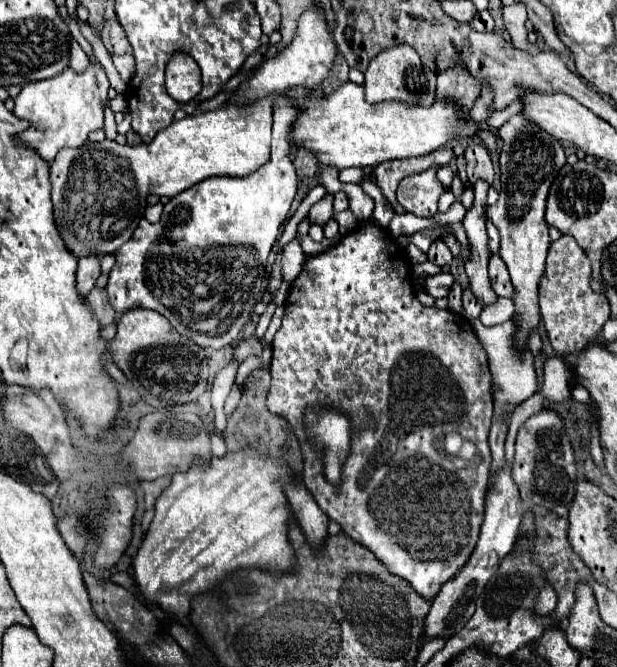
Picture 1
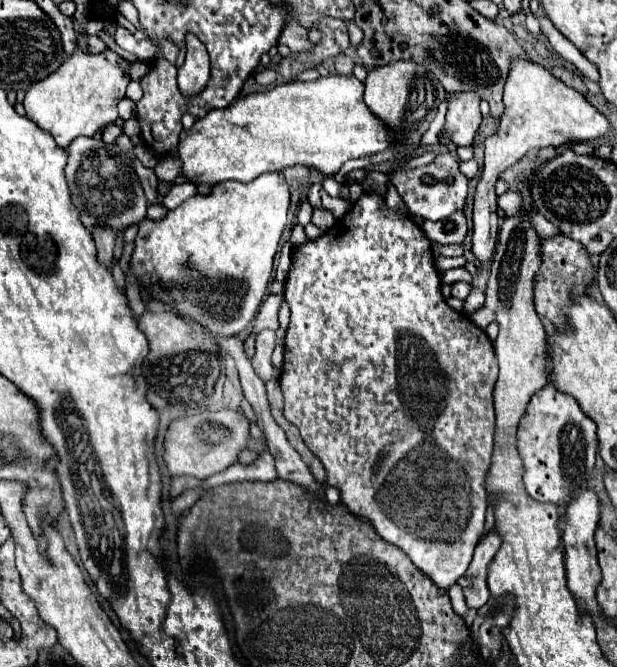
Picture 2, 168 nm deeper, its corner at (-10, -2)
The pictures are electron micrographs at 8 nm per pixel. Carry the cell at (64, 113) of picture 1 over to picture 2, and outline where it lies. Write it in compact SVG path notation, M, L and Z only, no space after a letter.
M78 49L72 57L66 57L56 73L30 85L24 99L26 117L46 129L62 149L66 149L78 135L94 137L98 129L118 119L116 105L124 97L130 83L126 65L128 61L116 55L112 49L98 55L82 53Z

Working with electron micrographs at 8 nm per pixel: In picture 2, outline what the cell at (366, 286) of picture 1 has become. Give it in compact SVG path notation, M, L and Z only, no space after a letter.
M364 193L352 205L352 211L344 219L336 221L336 225L328 229L324 237L296 247L284 287L284 297L292 313L286 331L284 367L280 375L284 393L284 417L300 429L300 435L308 449L322 461L326 469L326 487L336 487L340 491L340 503L346 505L356 517L370 523L384 541L402 549L406 557L410 557L410 561L416 565L416 569L428 575L436 587L442 587L444 591L450 589L468 571L486 523L486 475L494 451L492 389L498 377L498 361L492 341L478 325L470 321L468 315L446 305L440 293L440 281L434 267L434 255L430 251L430 239L424 235L424 231L410 219L410 215L394 213L392 209L388 209L384 197L376 193Z

